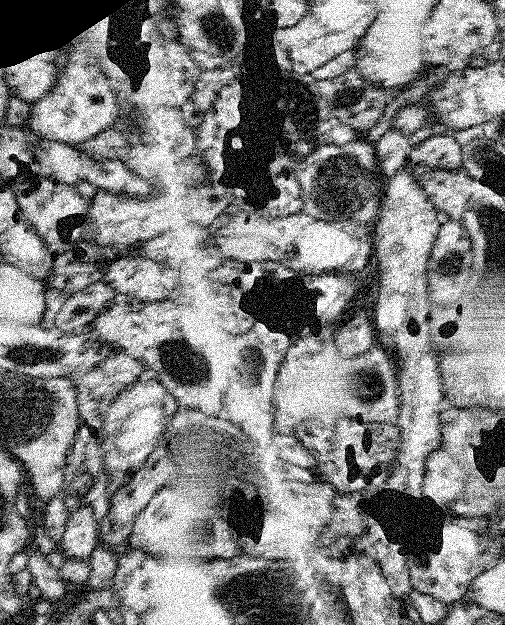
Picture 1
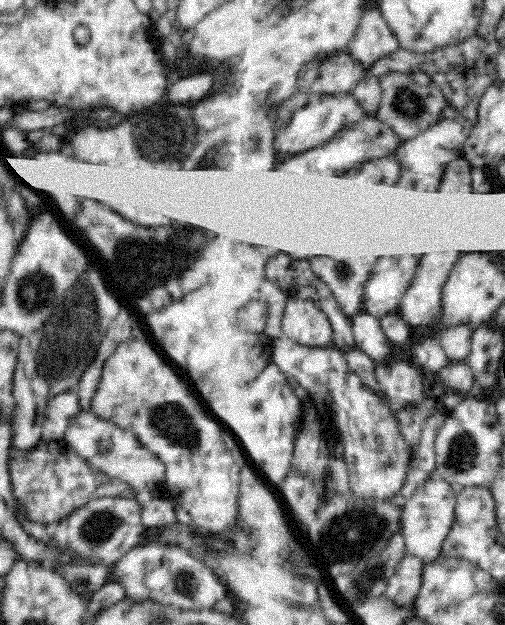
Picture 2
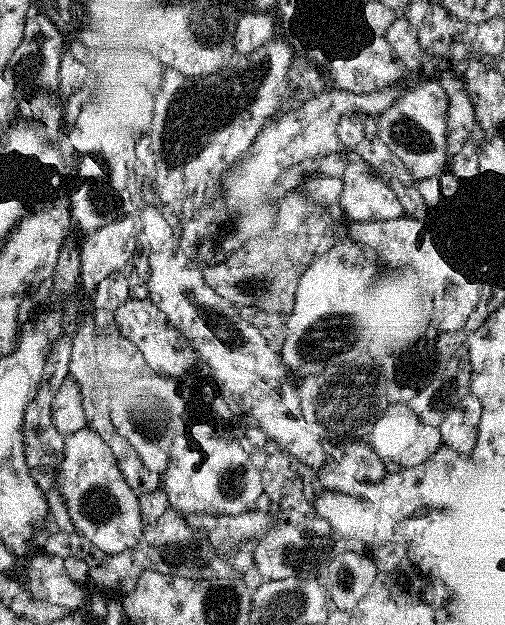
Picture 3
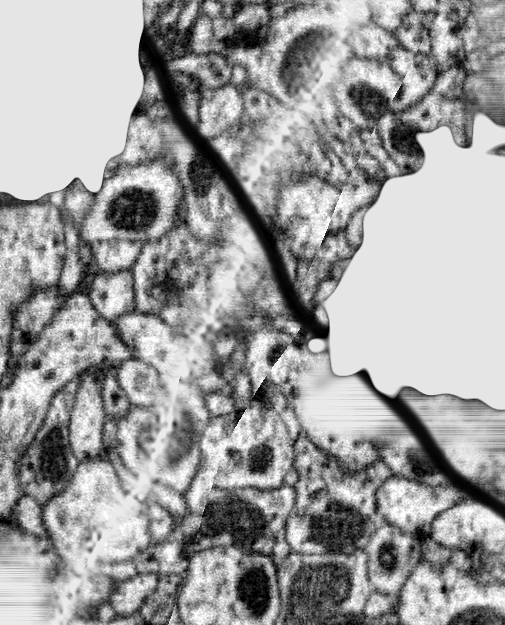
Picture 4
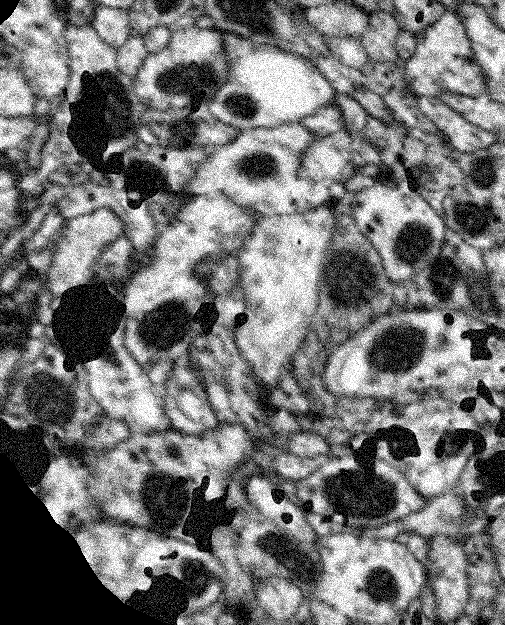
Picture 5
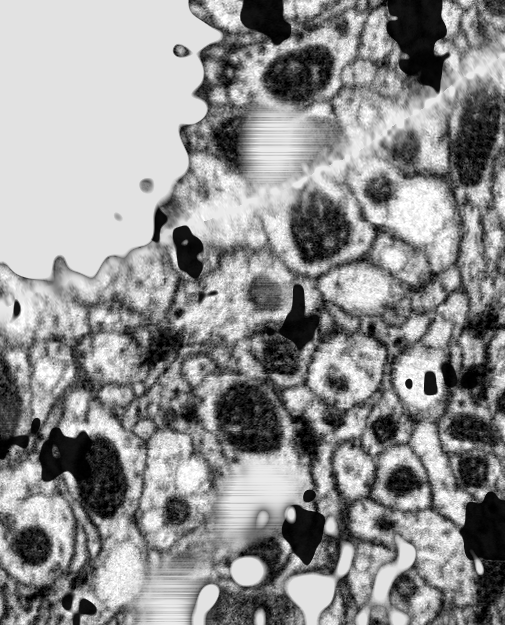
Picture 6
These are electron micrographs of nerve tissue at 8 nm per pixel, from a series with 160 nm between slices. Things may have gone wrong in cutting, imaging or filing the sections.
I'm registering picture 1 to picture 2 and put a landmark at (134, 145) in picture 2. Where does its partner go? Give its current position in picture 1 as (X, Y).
(40, 447)

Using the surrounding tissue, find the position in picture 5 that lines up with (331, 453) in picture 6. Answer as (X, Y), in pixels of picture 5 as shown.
(483, 293)

